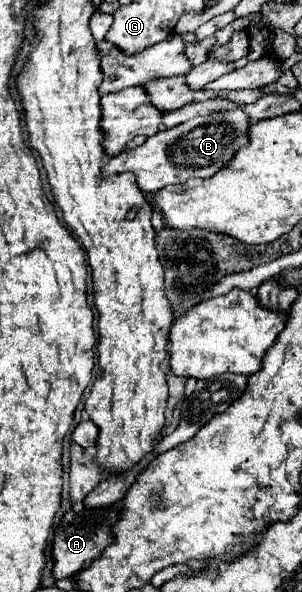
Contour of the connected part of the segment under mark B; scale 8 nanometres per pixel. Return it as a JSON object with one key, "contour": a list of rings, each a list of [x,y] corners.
{"contour":[[[227,109],[227,111],[211,111],[207,115],[197,115],[177,127],[163,129],[141,147],[125,149],[119,155],[113,155],[103,165],[103,175],[125,173],[131,171],[137,177],[137,185],[141,191],[159,191],[165,185],[183,183],[191,177],[207,179],[215,175],[221,167],[229,165],[235,153],[249,145],[249,115],[243,109]]]}

